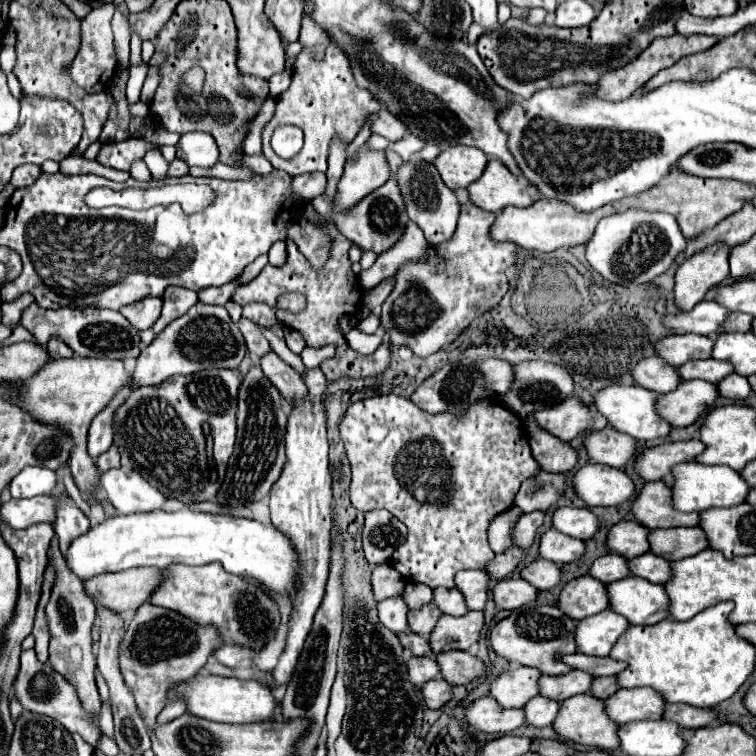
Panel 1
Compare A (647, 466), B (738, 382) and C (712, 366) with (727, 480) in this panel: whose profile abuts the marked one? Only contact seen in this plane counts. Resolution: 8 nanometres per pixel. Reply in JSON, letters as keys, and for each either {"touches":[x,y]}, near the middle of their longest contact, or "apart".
{"A":{"touches":[675,465]},"B":"apart","C":"apart"}

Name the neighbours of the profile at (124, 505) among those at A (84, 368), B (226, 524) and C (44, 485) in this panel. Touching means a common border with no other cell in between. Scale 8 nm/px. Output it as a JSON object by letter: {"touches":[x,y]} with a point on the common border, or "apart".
{"A":{"touches":[99,482]},"B":{"touches":[140,512]},"C":"apart"}

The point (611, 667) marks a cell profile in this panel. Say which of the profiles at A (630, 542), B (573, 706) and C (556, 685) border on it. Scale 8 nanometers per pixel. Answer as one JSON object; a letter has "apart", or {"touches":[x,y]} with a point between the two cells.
{"A":"apart","B":"apart","C":{"touches":[583,671]}}

